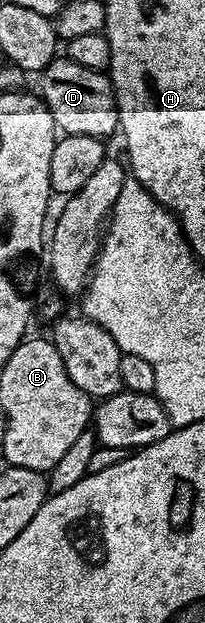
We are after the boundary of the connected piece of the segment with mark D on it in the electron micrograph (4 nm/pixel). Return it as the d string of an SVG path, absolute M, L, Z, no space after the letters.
M68 57L52 59L39 73L41 79L40 98L45 100L45 107L51 113L53 124L57 126L58 132L66 135L86 135L104 140L105 135L118 130L117 122L117 96L113 93L113 80L108 74L95 69L86 69L84 65L75 65Z

